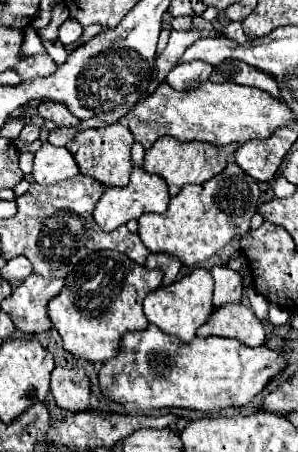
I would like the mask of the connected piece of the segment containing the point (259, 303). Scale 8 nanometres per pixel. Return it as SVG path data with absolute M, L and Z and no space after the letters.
M252 285L246 287L246 293L248 293L248 299L250 299L252 311L258 315L260 321L264 321L266 319L266 313L268 313L268 301L266 301L266 297L262 297L260 293L256 293Z

